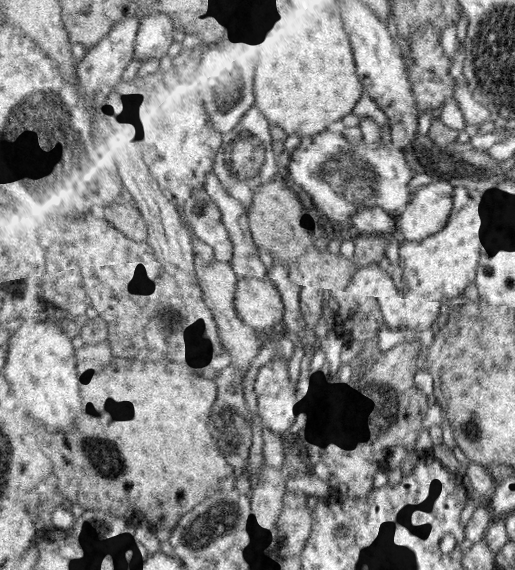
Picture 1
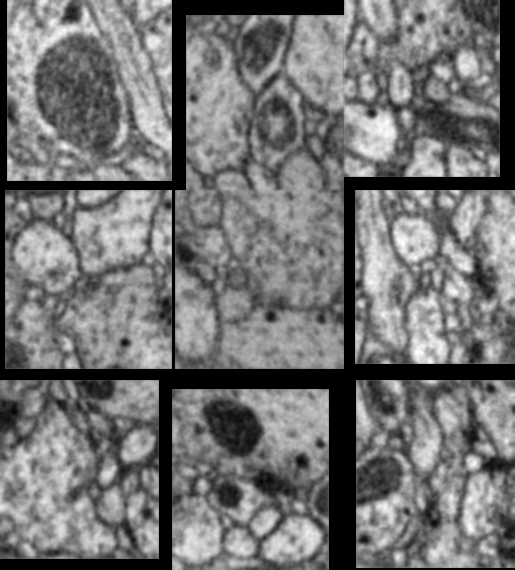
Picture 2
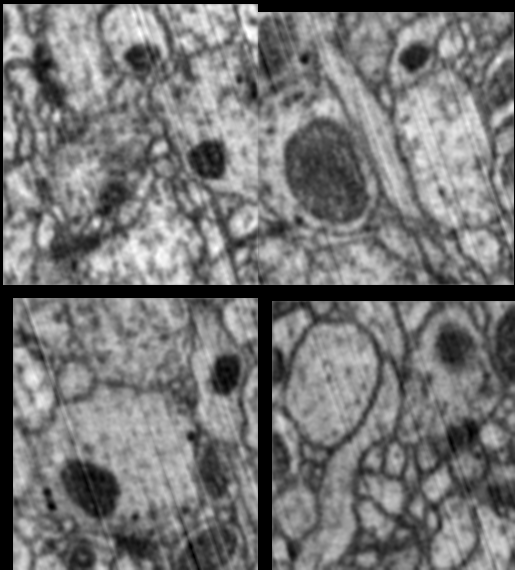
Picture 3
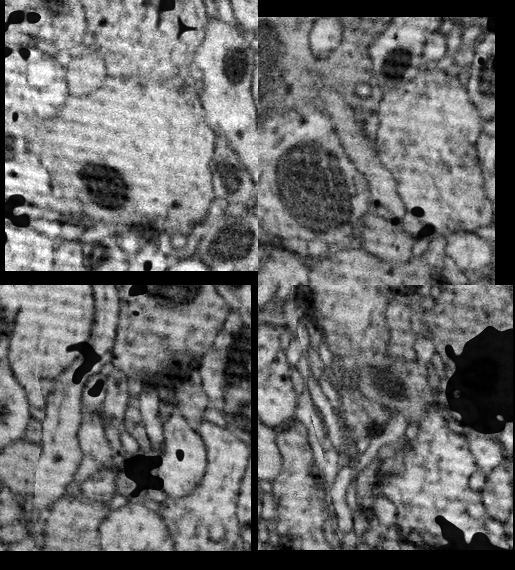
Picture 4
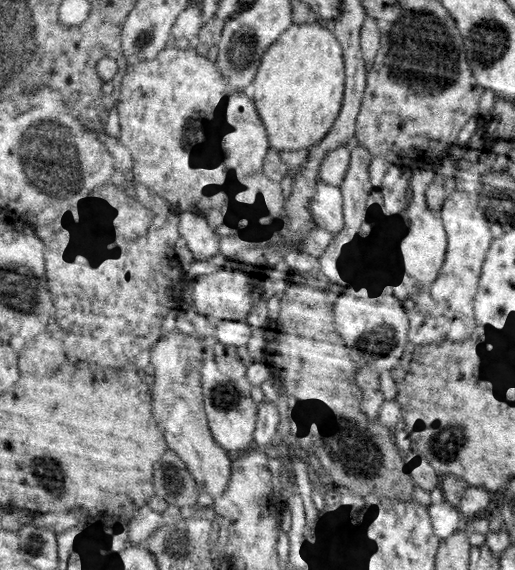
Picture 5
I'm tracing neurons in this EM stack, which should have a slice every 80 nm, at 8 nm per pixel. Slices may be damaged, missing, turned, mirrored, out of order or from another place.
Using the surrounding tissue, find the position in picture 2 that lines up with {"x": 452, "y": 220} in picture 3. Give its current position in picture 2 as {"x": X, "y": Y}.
{"x": 211, "y": 168}

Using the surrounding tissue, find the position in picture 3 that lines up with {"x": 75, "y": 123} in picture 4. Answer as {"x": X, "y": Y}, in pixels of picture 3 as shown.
{"x": 62, "y": 424}

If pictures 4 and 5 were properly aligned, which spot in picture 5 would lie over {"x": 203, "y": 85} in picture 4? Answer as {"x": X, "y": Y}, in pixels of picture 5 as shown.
{"x": 156, "y": 382}

